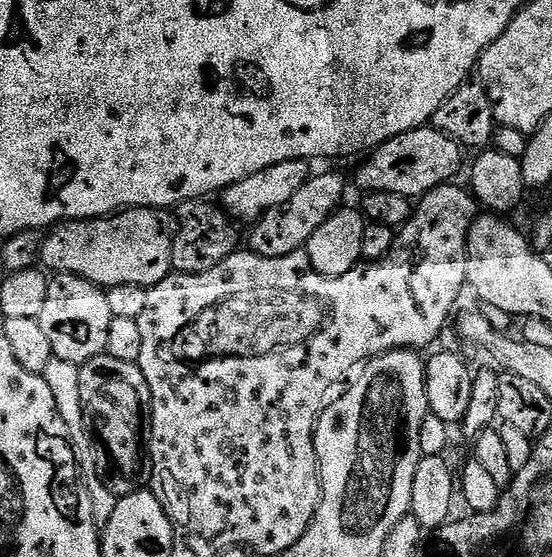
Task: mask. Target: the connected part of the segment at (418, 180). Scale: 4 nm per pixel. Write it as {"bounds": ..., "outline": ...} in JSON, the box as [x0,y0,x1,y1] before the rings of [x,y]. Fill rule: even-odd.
{"bounds":[357,127,463,199],"outline":[[[426,127],[407,131],[364,158],[365,166],[357,173],[357,181],[369,193],[394,193],[410,199],[420,199],[440,185],[448,185],[461,169],[463,149],[448,133]]]}

